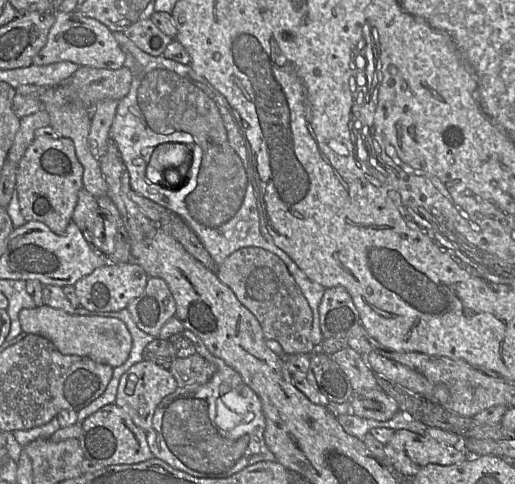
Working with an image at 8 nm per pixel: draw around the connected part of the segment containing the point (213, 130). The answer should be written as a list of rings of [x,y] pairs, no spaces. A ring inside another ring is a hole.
[[[113,32],[113,36],[116,39],[117,43],[119,44],[121,50],[125,54],[125,62],[124,67],[127,67],[132,73],[132,82],[130,86],[130,90],[128,94],[118,101],[118,106],[116,110],[116,115],[112,122],[110,128],[110,136],[112,140],[115,142],[118,151],[121,155],[121,158],[128,170],[129,177],[130,177],[130,187],[131,189],[136,192],[137,194],[150,199],[151,201],[165,207],[166,209],[175,212],[178,216],[180,216],[185,223],[193,230],[193,232],[197,235],[200,242],[203,244],[205,249],[211,255],[212,259],[214,260],[217,266],[220,266],[224,262],[224,260],[231,255],[233,252],[237,251],[240,248],[244,247],[260,247],[266,249],[274,254],[276,254],[287,266],[288,271],[293,276],[297,284],[299,285],[302,293],[304,294],[305,298],[308,301],[308,304],[312,310],[313,318],[319,318],[319,304],[323,297],[325,288],[310,280],[303,271],[296,265],[296,263],[279,247],[277,247],[273,241],[272,236],[268,232],[265,224],[265,220],[261,214],[260,207],[259,207],[259,192],[257,187],[257,182],[254,176],[254,172],[248,162],[247,156],[247,142],[244,140],[244,135],[241,129],[241,126],[238,124],[236,119],[233,117],[231,110],[227,106],[226,99],[215,89],[213,88],[207,80],[203,77],[197,75],[191,68],[191,66],[179,63],[172,59],[168,59],[161,56],[152,56],[141,49],[139,49],[130,39],[128,39],[123,32]],[[163,143],[179,143],[186,146],[186,149],[189,152],[189,158],[187,161],[187,165],[185,170],[183,167],[181,169],[181,173],[176,169],[175,172],[179,174],[179,177],[183,179],[183,182],[178,184],[175,187],[168,187],[164,182],[164,176],[166,176],[166,180],[169,179],[169,173],[171,169],[166,170],[164,173],[156,170],[150,165],[150,158],[156,146]]]

